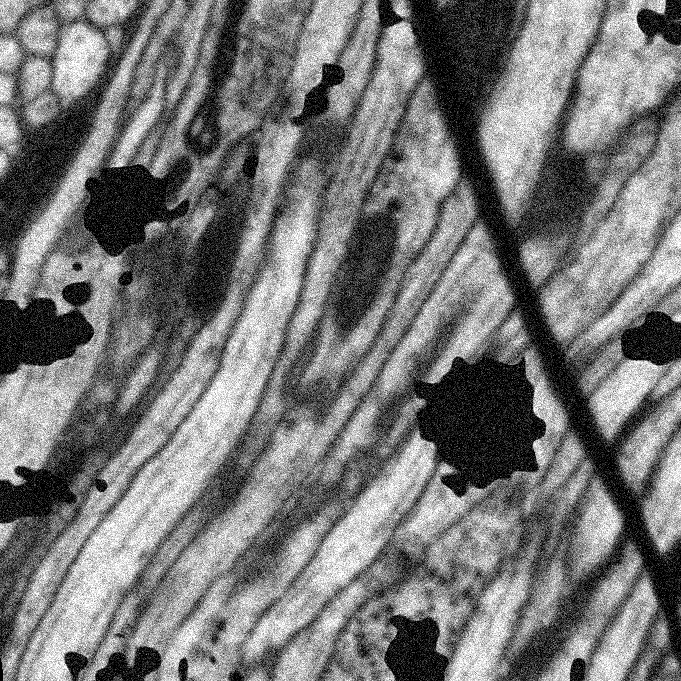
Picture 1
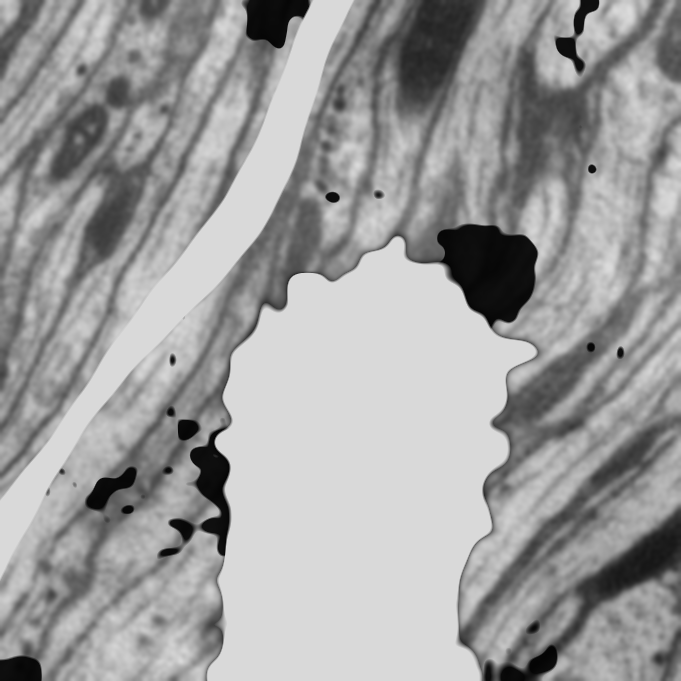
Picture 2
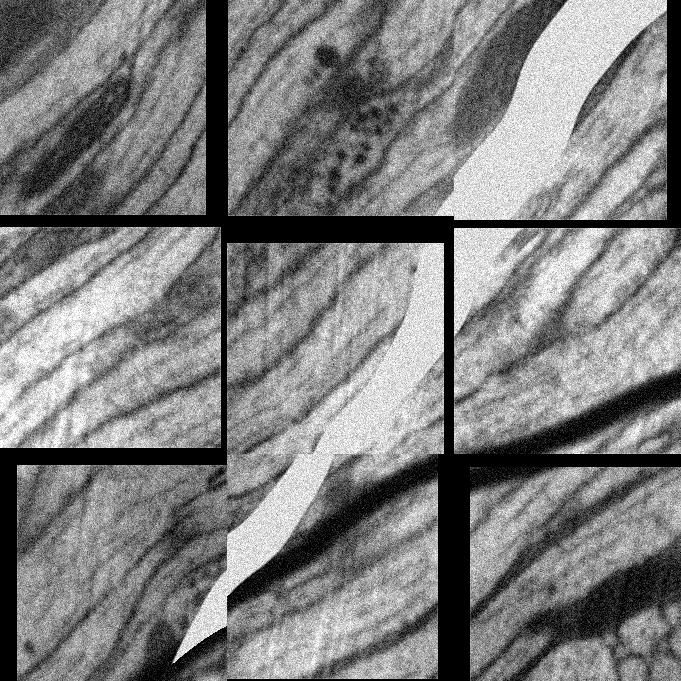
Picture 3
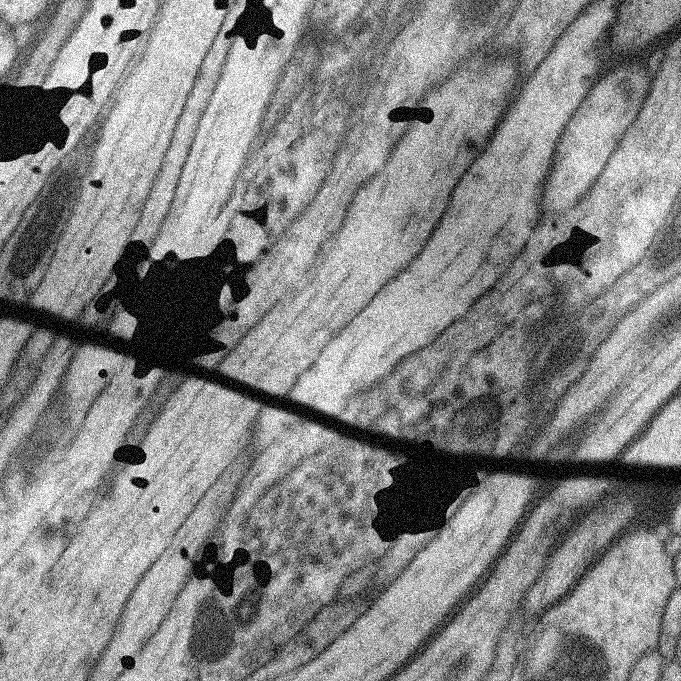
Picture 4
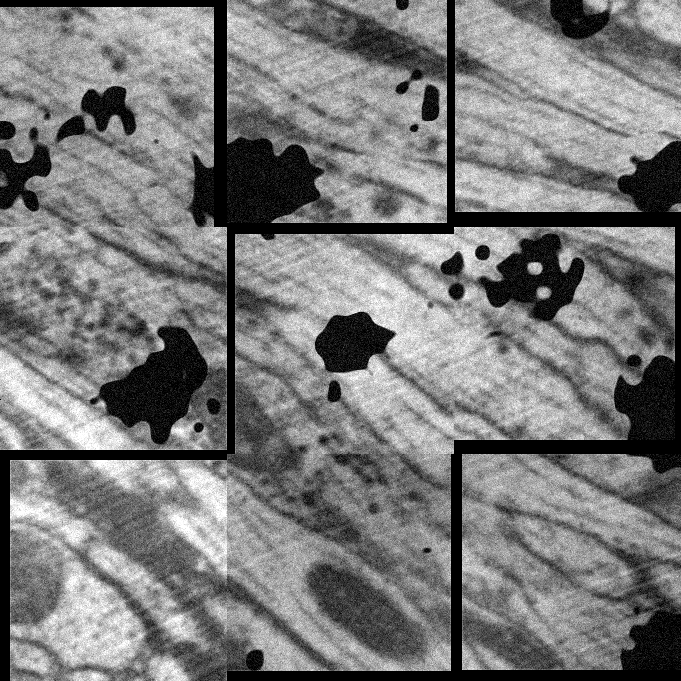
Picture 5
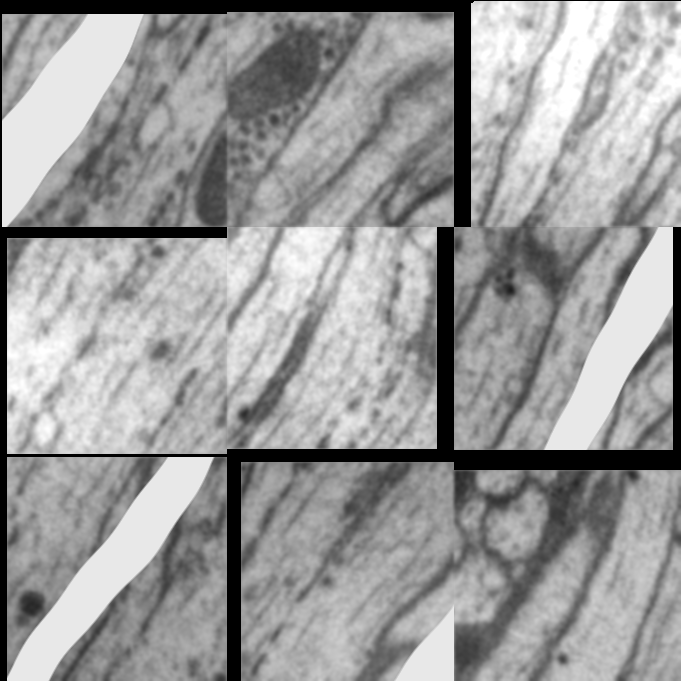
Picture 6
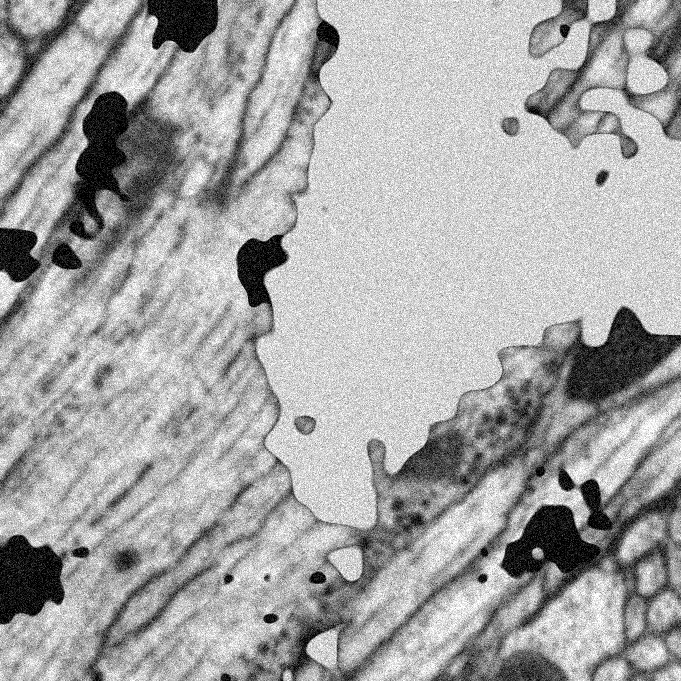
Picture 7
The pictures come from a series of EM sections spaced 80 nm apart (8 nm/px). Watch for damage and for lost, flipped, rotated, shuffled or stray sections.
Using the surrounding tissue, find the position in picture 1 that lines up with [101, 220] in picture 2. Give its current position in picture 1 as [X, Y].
[198, 281]

